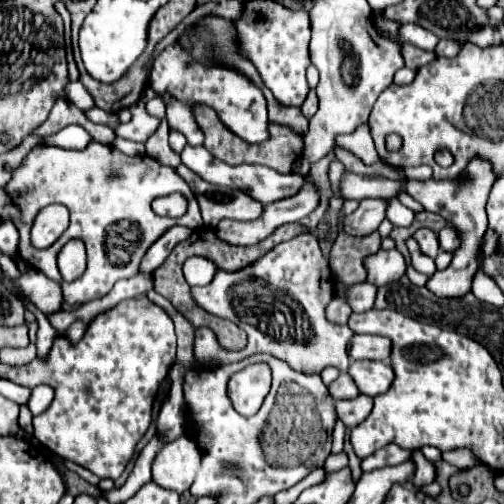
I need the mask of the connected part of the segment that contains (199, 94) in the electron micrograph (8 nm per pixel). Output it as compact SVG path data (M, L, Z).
M171 45L164 49L154 62L153 75L151 75L151 87L159 93L169 91L173 97L185 103L205 103L213 107L219 115L219 119L241 139L247 143L261 143L269 137L267 131L267 107L263 93L247 81L243 75L231 69L205 69L199 65L187 51L183 51L179 45Z

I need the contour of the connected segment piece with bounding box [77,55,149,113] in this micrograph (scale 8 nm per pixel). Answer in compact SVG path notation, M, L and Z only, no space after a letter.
M141 55L135 67L127 71L127 75L123 75L123 79L117 79L115 83L99 83L97 79L91 79L91 75L87 75L83 65L77 65L77 67L79 67L79 81L91 93L95 107L109 113L117 113L137 103L149 79L149 67L145 67L145 55Z

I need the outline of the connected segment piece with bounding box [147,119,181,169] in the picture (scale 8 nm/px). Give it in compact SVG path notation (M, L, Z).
M161 119L159 131L155 131L155 135L151 135L151 139L147 139L147 155L157 159L163 165L169 165L175 169L181 163L181 157L169 149L167 137L169 137L169 127L167 127L167 121Z

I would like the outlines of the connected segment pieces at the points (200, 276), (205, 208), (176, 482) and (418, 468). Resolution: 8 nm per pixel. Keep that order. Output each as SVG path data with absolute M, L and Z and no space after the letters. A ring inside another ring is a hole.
M189 257L183 265L183 275L185 275L185 281L193 287L193 285L207 285L211 283L213 275L215 275L217 267L215 263L211 263L209 259L205 257Z
M179 165L177 173L187 181L191 191L195 193L207 227L215 227L221 219L249 221L261 215L263 205L255 203L247 193L235 191L235 189L221 191L221 187L207 183L185 165Z
M181 435L175 443L167 443L153 461L153 481L165 489L183 493L195 481L201 465L201 451L195 439Z
M415 451L411 455L411 463L415 463L415 475L413 475L413 485L415 487L421 487L421 485L427 485L435 479L435 467L431 461L427 461L423 457L421 451Z

